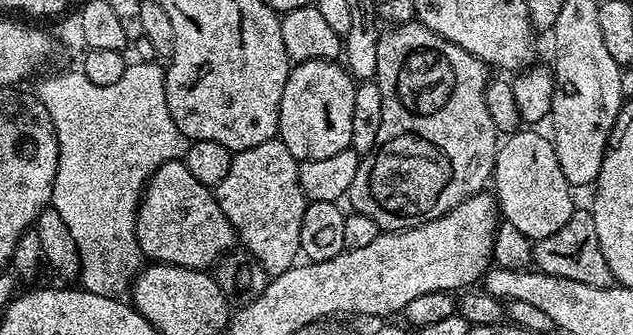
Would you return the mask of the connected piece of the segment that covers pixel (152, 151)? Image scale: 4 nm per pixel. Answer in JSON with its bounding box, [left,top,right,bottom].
[38,61,190,298]

